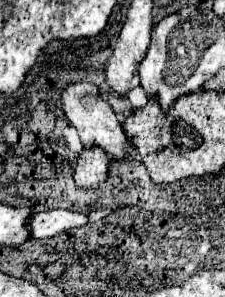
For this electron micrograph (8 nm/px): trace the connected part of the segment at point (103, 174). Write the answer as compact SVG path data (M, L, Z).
M99 148L83 150L75 166L75 184L79 188L93 188L107 180L109 158Z

